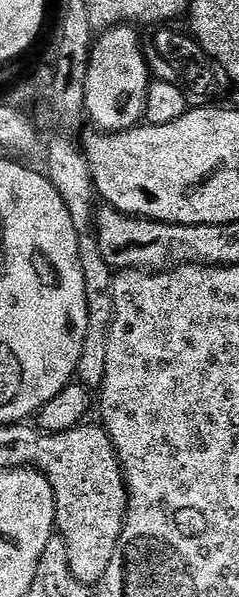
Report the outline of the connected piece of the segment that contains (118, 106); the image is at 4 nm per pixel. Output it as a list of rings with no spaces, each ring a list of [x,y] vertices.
[[[113,26],[104,30],[90,50],[85,107],[88,116],[97,113],[94,125],[104,132],[121,132],[142,122],[148,101],[151,74],[146,67],[142,42],[132,26]]]

